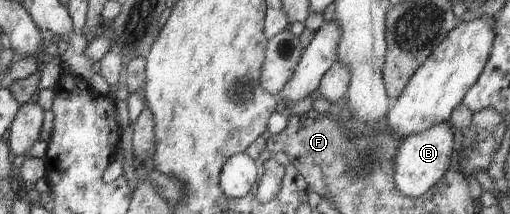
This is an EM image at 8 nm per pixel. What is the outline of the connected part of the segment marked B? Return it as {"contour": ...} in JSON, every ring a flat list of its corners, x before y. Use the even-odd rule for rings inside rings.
{"contour":[[442,122,417,134,406,136,395,155,395,175,393,179,396,187,409,198,417,198,432,189,450,167,452,155,453,131,450,123]]}

